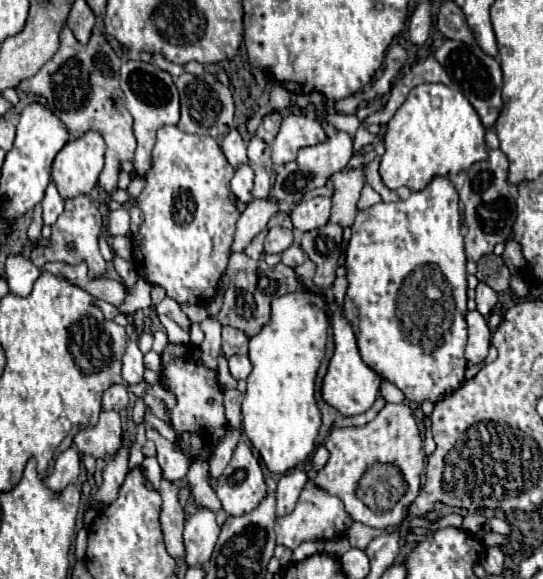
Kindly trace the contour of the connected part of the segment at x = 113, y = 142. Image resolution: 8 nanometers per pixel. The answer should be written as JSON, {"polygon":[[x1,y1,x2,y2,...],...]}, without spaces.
{"polygon":[[65,27,61,33,59,51,39,69,35,77,19,83,21,91,45,99,43,103,49,105,49,109,65,123,71,137,79,139,87,131,101,133,101,137,107,143,107,155,105,155,105,167,99,175,99,185,107,193,113,193,117,189,121,163,131,161,135,151,133,119,125,107,123,91,119,87,119,67,121,67,121,59,115,55,111,45,97,29,91,35,89,43,81,45,71,33,71,29]]}

